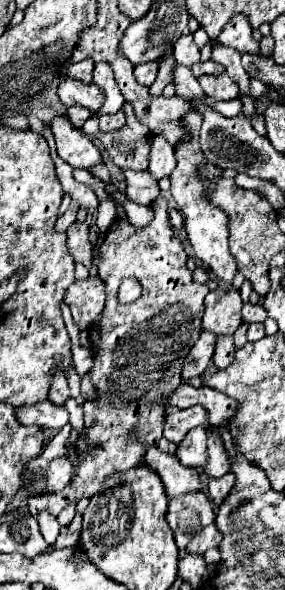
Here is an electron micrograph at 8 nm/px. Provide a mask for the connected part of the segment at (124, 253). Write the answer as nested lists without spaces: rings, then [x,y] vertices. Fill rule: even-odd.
[[[158,197],[150,207],[154,209],[154,221],[148,227],[132,227],[122,213],[102,243],[98,277],[108,297],[90,337],[94,365],[88,377],[96,387],[96,397],[84,401],[86,433],[92,441],[100,441],[100,449],[92,457],[80,457],[76,473],[64,491],[29,498],[29,513],[35,519],[42,510],[58,515],[66,505],[96,495],[106,477],[136,467],[146,447],[162,439],[164,399],[178,389],[182,363],[202,333],[200,317],[208,287],[192,281],[192,271],[186,267],[186,251],[168,219],[166,201]],[[124,277],[136,277],[142,283],[142,295],[128,305],[116,301],[116,291]]]

